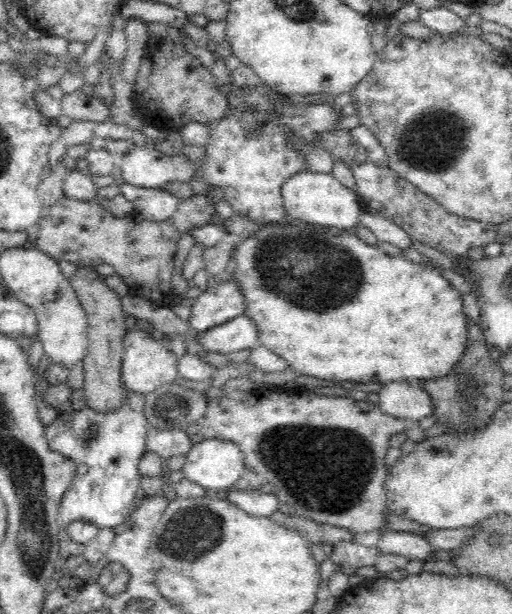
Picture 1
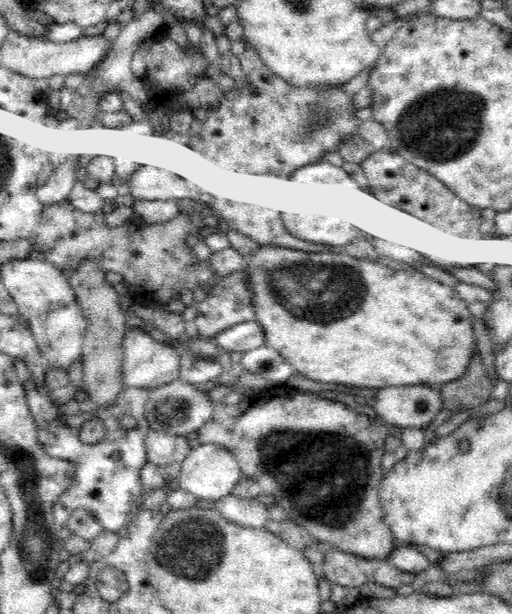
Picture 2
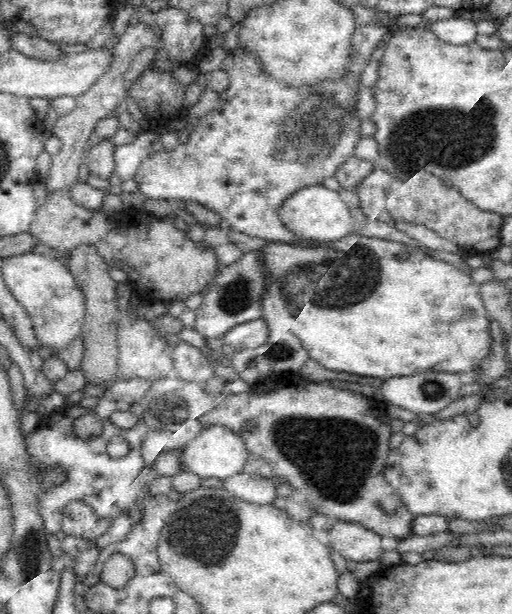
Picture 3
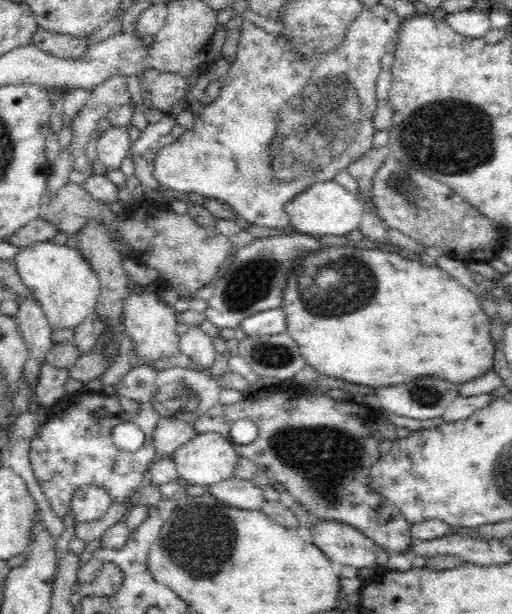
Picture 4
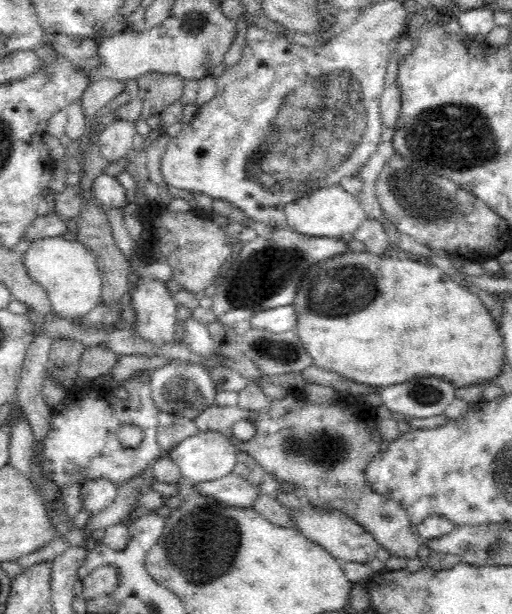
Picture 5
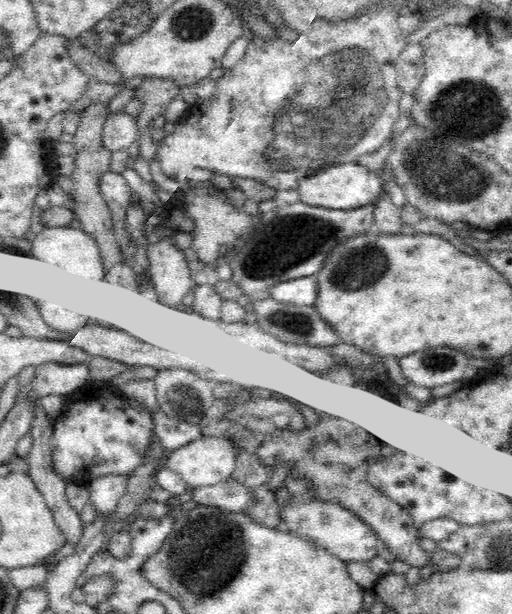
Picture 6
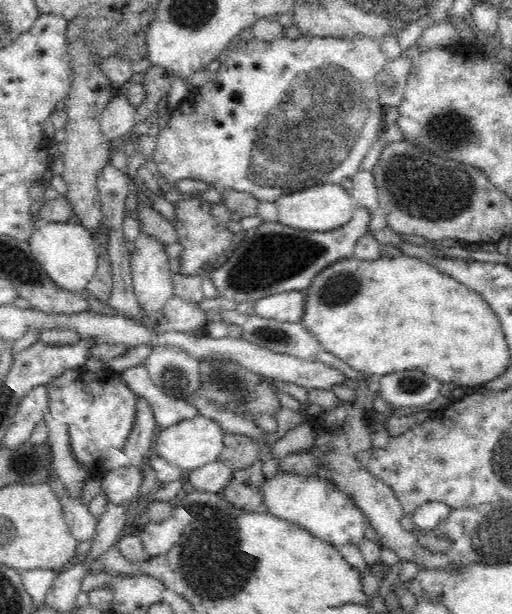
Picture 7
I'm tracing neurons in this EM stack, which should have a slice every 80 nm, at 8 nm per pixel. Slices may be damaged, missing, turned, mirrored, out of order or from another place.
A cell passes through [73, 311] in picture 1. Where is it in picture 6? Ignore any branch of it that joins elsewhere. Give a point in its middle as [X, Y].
[71, 257]

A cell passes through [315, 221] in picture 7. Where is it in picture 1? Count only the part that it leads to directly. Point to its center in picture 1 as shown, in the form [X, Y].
[313, 197]

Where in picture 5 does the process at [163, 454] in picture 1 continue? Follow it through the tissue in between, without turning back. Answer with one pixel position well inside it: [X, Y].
[172, 429]

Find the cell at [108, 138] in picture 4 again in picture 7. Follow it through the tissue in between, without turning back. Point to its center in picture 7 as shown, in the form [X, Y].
[118, 119]

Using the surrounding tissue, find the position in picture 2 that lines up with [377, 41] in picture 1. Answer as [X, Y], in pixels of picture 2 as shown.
[378, 37]

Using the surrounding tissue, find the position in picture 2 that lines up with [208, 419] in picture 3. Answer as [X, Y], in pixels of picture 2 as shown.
[198, 434]

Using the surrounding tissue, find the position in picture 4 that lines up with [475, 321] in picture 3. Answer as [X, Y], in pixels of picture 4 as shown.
[467, 329]

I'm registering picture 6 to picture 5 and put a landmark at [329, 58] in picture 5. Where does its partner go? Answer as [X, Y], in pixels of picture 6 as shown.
[341, 35]

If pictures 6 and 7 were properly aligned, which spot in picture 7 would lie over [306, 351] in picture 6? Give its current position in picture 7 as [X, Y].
[285, 365]

